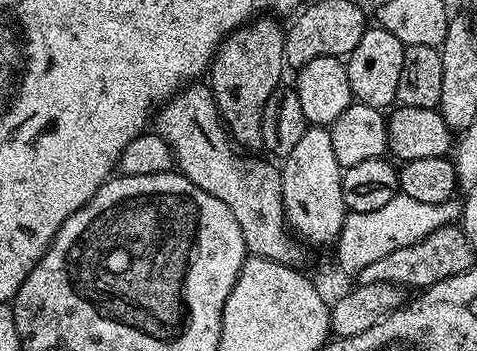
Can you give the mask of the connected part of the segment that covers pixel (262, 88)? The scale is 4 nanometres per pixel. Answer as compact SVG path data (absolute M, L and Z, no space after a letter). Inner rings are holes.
M256 18L225 36L210 65L212 98L228 135L241 149L262 145L262 116L275 88L281 87L280 75L286 72L284 33L276 18Z

